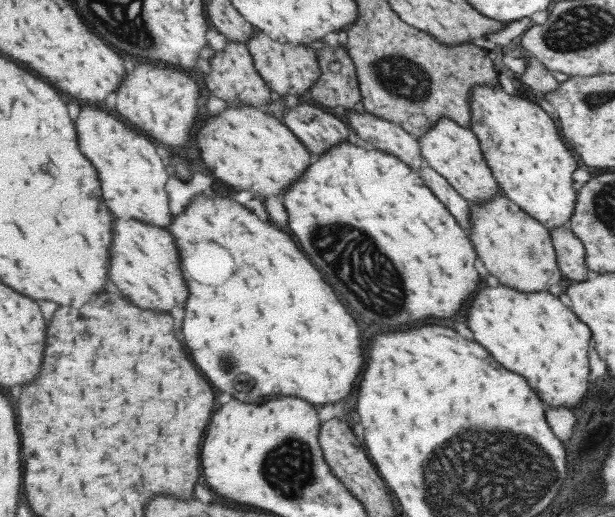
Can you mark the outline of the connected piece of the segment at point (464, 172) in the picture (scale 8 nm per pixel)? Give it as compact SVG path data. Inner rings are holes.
M440 117L438 123L427 129L420 139L425 164L436 171L467 203L482 203L490 199L500 188L491 175L489 165L481 150L478 138L449 117Z

